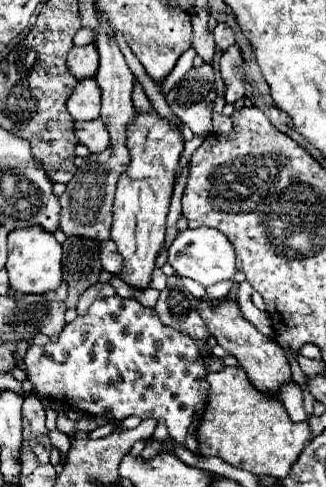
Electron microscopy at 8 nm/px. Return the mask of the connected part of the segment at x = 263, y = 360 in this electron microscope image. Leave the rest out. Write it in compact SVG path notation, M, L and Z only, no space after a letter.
M233 284L231 288L231 298L223 300L223 304L219 302L217 308L209 308L209 304L199 302L199 314L205 320L209 332L217 338L217 344L223 346L231 356L235 356L241 364L241 368L247 372L249 382L265 396L279 396L279 390L283 384L291 382L291 368L289 362L285 360L285 354L281 352L281 346L273 342L273 338L263 336L251 322L247 322L241 312L239 306L235 302L235 292L237 292L237 284Z

